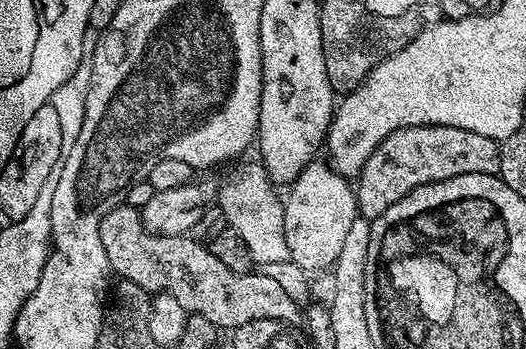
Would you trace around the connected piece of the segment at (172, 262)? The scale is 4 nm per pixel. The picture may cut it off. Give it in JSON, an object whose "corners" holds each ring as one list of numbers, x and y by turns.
{"corners":[[126,202,118,204,105,218,101,218,101,242,105,245,105,258,109,258,111,271,119,280,128,280,152,294,162,294,177,298,177,306,184,308,188,314,201,315,215,324,219,330,234,330,245,326,249,322,258,320,279,320,284,326,298,325,301,320,300,305,285,294,285,289,274,278,269,278,262,270,252,270,245,274,237,274,229,270,218,260,213,258,210,247,206,243,198,244,190,240,190,235,158,236,153,234,143,224,140,209,129,206]]}

